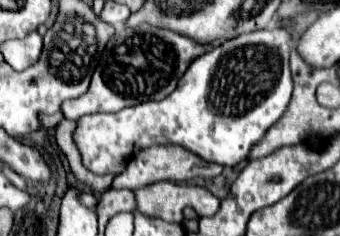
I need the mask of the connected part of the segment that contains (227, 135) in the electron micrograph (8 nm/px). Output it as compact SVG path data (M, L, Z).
M264 28L242 34L214 46L192 62L186 74L180 78L178 88L160 102L144 102L140 106L122 108L114 114L88 114L78 120L76 144L82 152L82 162L96 174L120 174L126 168L130 156L144 146L158 142L180 144L192 148L194 154L208 162L222 166L236 166L246 160L252 148L266 136L266 132L284 116L292 98L292 74L290 74L290 32L286 28Z

